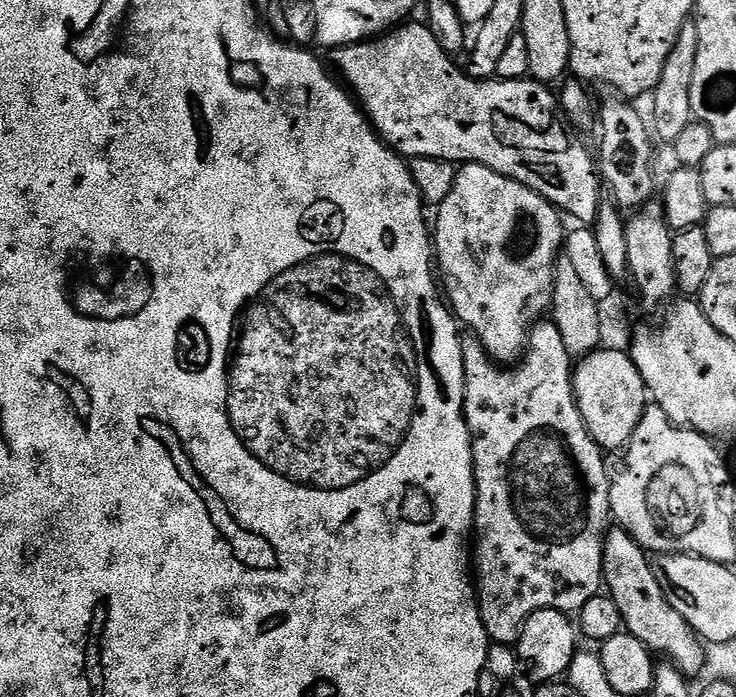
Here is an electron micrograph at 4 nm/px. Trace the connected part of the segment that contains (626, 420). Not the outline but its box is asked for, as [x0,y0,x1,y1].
[572,347,650,454]

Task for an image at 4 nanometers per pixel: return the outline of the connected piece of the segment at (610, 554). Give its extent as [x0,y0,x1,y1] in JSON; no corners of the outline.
[603,527,705,678]

